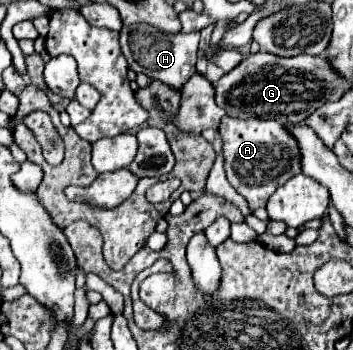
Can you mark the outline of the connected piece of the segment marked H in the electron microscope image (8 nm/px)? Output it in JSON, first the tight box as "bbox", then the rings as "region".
{"bbox":[120,24,200,90],"region":[[[144,24],[120,30],[120,46],[122,54],[128,60],[128,66],[134,72],[144,72],[148,78],[162,80],[164,84],[176,90],[180,90],[182,84],[186,84],[186,80],[196,72],[194,64],[196,64],[198,40],[200,32],[190,32],[190,34],[180,32],[180,36],[162,36],[162,32]]]}

